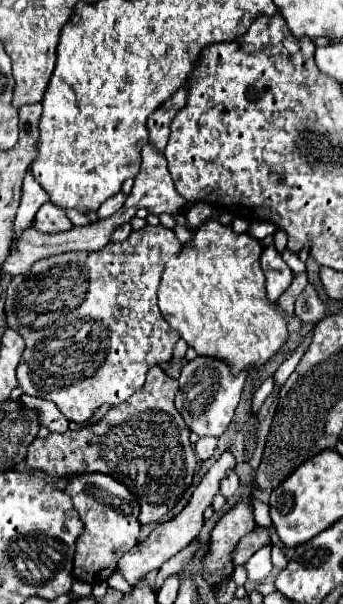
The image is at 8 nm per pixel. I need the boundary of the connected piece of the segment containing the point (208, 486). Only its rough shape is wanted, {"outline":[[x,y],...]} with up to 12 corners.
{"outline":[[221,454],[173,520],[157,524],[119,560],[129,584],[159,570],[193,542],[221,478],[235,468]]}

